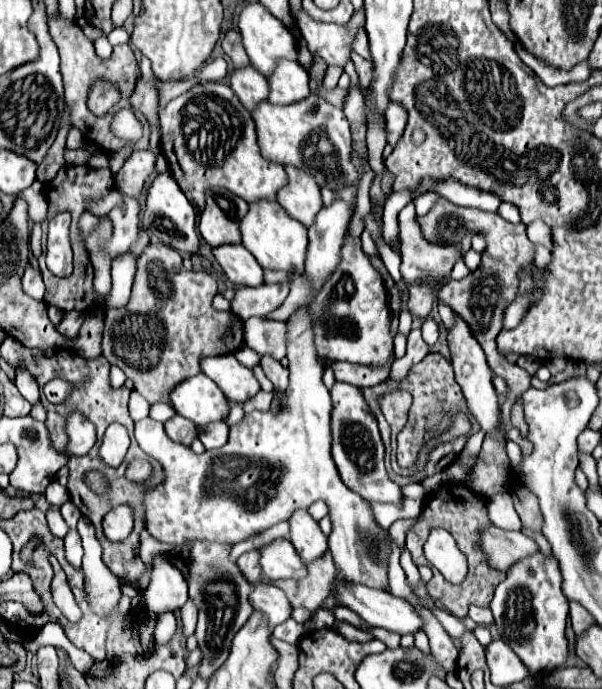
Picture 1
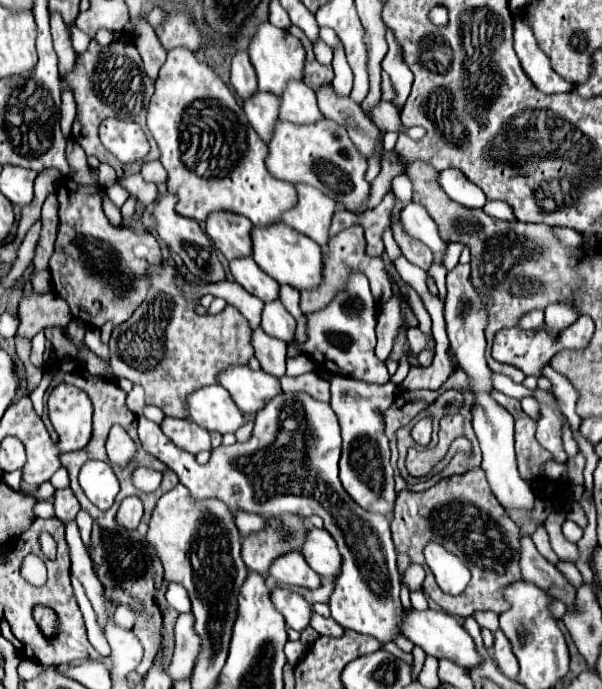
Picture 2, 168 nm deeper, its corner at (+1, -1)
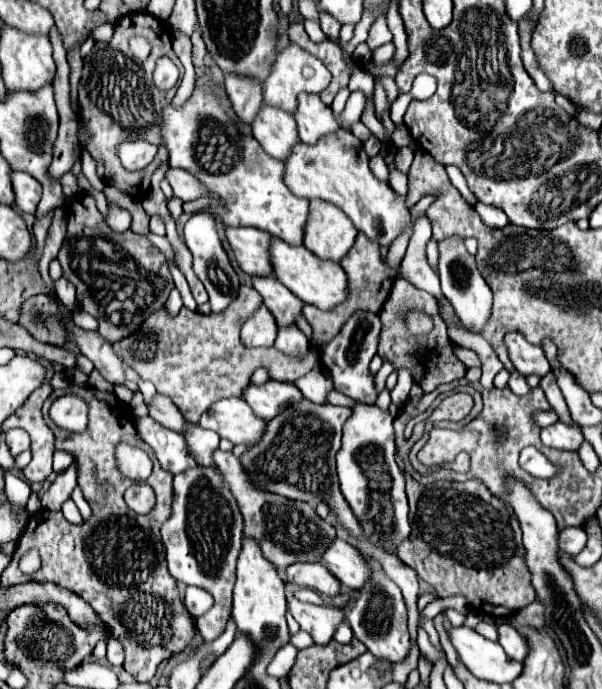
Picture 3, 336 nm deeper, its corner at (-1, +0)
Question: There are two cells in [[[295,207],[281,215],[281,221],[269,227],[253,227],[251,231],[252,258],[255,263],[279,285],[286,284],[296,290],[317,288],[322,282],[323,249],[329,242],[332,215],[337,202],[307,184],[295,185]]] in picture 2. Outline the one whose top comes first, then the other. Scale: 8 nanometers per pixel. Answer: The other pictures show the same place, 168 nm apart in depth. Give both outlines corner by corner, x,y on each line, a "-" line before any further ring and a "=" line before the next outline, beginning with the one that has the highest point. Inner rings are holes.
307,184
295,185
295,190
295,207
283,212
281,221
325,248
329,242
332,215
338,208
337,202
=
284,222
269,227
253,227
251,231
252,258
255,263
279,285
286,284
296,290
317,288
322,282
323,247
306,235
294,231

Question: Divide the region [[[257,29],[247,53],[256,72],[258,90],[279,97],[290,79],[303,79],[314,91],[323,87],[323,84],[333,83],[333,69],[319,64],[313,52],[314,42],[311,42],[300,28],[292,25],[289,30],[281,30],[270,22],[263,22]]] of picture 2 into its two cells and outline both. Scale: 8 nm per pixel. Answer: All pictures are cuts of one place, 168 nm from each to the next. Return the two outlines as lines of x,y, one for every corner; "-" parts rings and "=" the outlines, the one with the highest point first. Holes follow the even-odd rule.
263,22
257,28
247,53
256,72
258,90
281,96
290,79
303,79
305,49
302,42
288,30
281,30
270,22
=
290,26
288,32
298,38
305,49
303,82
305,82
309,88
313,88
314,91
319,87
323,87
323,84
333,83
334,71
331,67
323,66
323,64
319,64
316,60
313,52
314,42
311,42
304,34
304,31
300,31
300,28
297,26

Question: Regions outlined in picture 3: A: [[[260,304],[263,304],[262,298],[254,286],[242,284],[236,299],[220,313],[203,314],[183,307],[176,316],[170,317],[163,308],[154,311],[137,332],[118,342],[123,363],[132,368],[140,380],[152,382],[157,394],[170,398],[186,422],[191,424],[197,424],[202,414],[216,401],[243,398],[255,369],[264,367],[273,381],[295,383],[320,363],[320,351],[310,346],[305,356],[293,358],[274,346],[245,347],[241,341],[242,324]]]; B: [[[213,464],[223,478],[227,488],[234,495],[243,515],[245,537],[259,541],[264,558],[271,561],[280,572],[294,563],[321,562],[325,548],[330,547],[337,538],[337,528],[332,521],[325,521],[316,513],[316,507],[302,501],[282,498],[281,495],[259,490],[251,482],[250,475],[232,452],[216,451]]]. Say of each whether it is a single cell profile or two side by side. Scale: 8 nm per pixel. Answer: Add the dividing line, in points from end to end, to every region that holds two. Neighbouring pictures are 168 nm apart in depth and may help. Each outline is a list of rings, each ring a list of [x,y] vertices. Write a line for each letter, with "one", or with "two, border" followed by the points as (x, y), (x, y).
A: one
B: one

